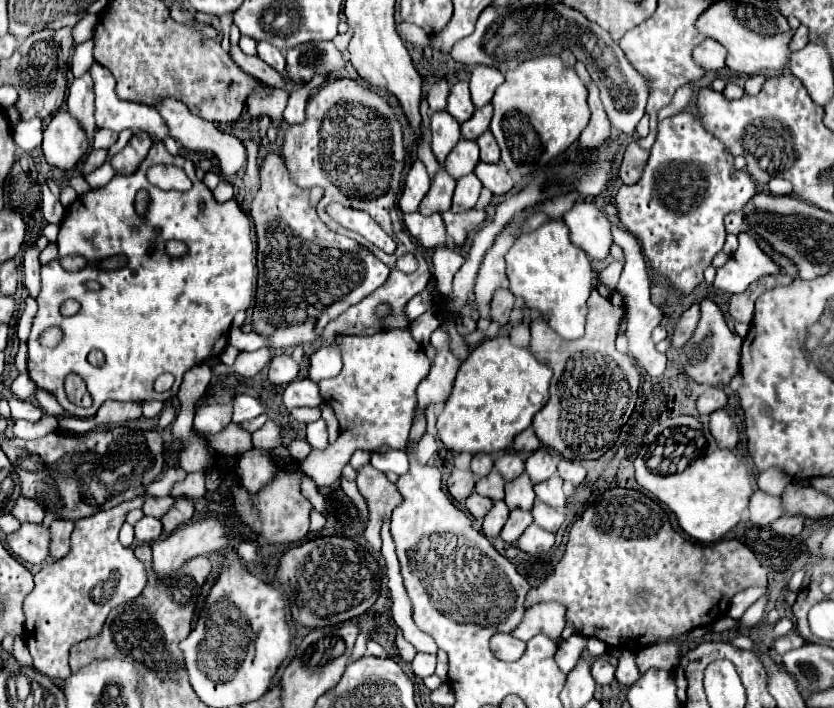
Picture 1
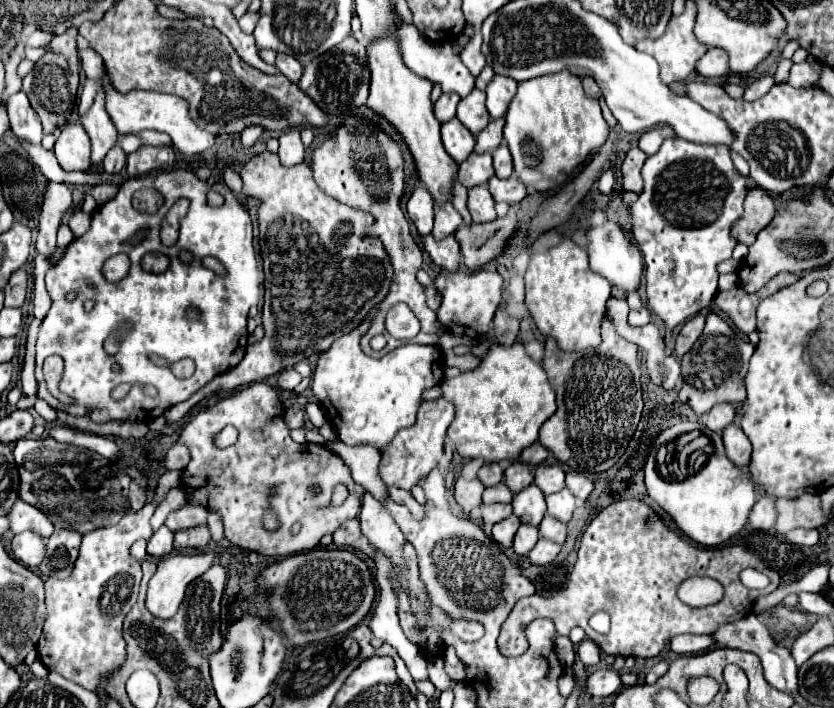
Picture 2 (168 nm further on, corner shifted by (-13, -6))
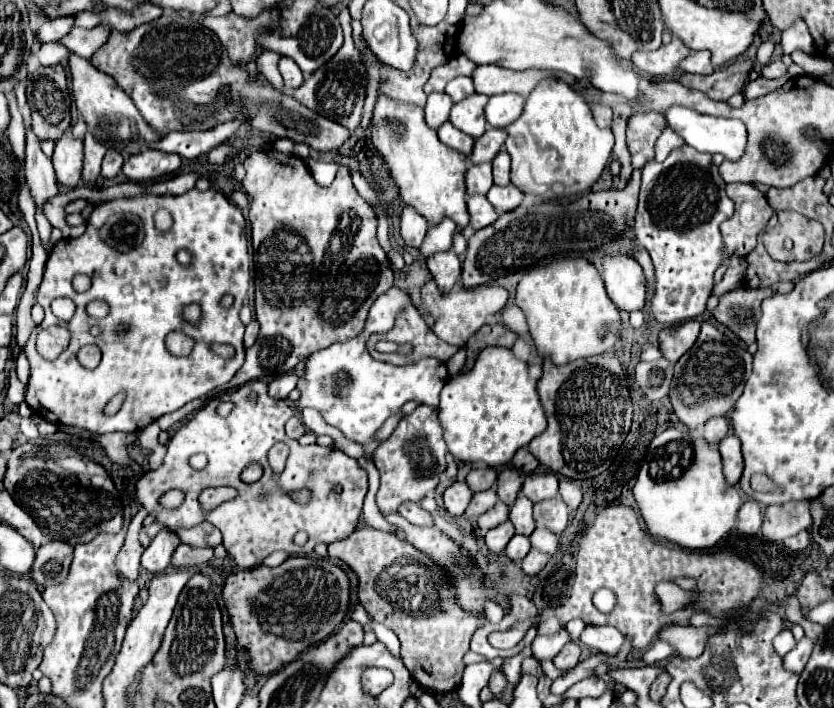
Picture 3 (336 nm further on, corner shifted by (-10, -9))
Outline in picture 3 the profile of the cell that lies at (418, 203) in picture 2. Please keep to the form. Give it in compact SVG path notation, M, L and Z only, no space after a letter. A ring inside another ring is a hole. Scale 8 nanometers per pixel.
M405 207L403 213L401 213L401 237L403 241L413 247L413 249L419 249L423 239L425 239L425 233L427 233L427 219L423 219L423 215L419 215L413 207Z

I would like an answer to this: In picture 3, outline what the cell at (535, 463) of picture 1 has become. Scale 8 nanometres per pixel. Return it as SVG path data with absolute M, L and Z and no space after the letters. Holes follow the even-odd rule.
M531 473L525 477L521 493L533 503L543 499L553 499L557 495L557 477L555 473Z

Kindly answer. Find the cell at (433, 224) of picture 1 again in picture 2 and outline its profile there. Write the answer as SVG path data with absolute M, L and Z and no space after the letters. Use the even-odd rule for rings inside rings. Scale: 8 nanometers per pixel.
M424 236L424 248L432 262L448 272L456 272L460 268L460 246L454 236L444 240L434 240L432 236Z

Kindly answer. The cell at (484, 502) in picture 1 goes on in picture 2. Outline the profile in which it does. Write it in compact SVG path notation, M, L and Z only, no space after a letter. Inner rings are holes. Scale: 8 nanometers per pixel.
M490 504L490 506L482 506L482 518L484 518L484 532L490 536L490 528L508 518L512 514L512 506L510 504Z

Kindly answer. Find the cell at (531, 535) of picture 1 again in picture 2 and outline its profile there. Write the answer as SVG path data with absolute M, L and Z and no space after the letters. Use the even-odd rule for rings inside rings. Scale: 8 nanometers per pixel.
M538 540L538 544L532 548L532 552L528 554L528 558L530 558L530 562L534 564L534 566L544 566L544 564L548 564L548 562L552 562L556 556L558 556L558 552L562 550L562 546L558 546L558 544L554 544L554 542L550 542L550 540Z

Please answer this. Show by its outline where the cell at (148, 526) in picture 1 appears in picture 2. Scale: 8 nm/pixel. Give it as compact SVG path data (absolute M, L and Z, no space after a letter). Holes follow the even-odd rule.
M162 526L148 540L148 556L152 556L154 560L162 560L164 556L168 556L172 552L174 552L174 532L168 530L166 526Z

